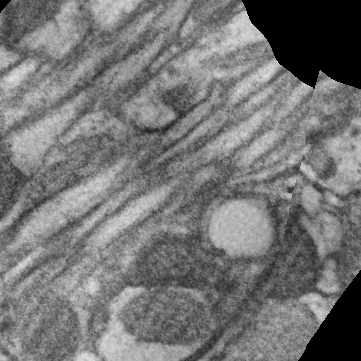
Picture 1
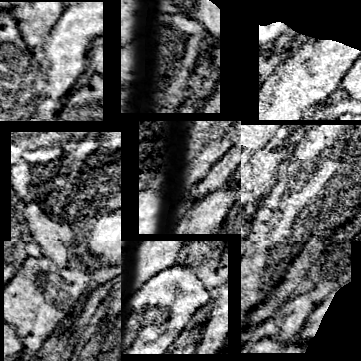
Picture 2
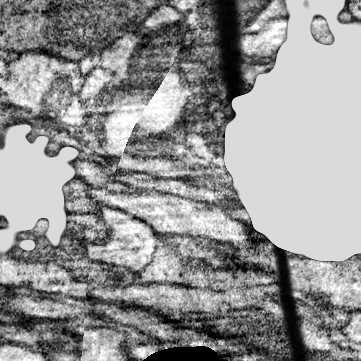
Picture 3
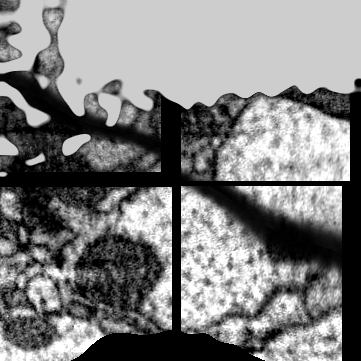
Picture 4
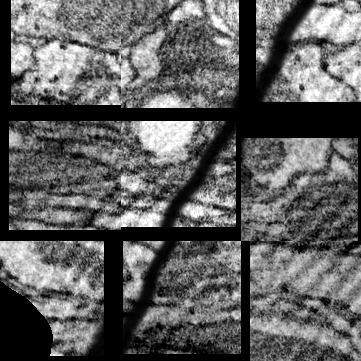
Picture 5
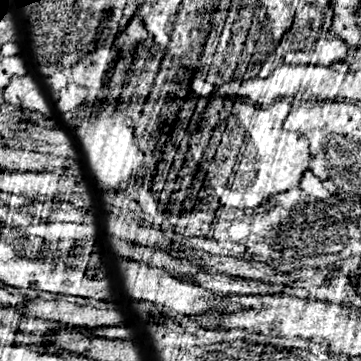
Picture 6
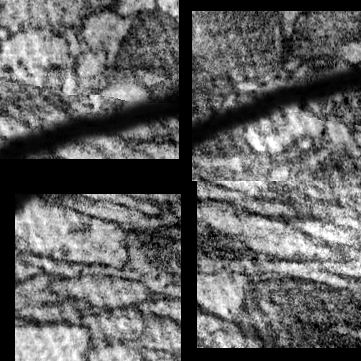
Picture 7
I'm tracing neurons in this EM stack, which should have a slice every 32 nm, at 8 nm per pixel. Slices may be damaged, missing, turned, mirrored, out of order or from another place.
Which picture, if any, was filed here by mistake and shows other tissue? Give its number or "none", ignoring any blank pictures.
4

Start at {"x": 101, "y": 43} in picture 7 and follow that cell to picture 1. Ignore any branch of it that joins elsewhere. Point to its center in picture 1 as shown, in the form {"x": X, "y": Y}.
{"x": 325, "y": 232}

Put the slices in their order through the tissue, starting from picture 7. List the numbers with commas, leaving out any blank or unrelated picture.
7, 1, 6, 3, 2, 5

